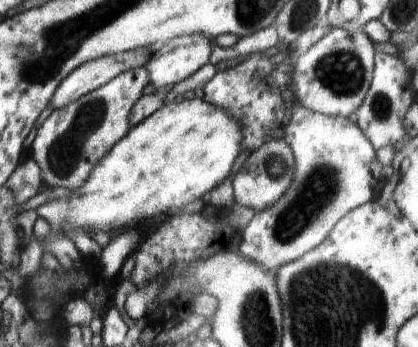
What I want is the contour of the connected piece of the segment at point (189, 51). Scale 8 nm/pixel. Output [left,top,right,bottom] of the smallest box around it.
[145,34,212,87]

